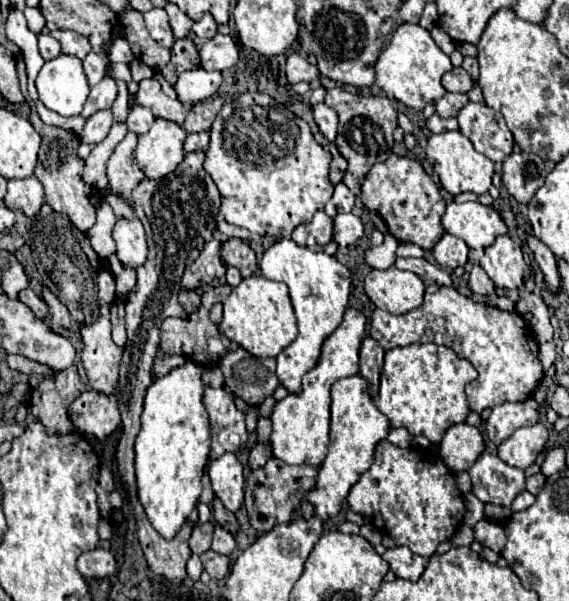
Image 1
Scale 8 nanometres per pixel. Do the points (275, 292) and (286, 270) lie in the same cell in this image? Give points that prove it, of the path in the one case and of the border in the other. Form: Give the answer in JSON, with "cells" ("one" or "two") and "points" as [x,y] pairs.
{"cells":"two","points":[[261,274],[266,279],[279,281],[288,286],[292,307],[297,319],[298,334],[296,339],[285,349],[282,349],[277,358]]}

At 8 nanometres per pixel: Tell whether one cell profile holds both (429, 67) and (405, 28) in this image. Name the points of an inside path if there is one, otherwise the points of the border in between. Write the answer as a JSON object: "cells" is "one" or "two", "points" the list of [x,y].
{"cells":"one","points":[[421,56]]}

